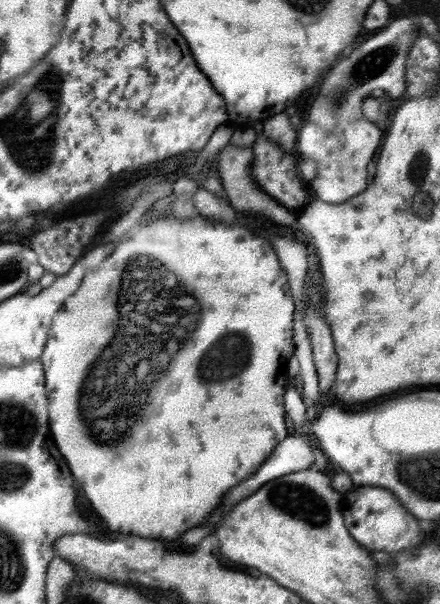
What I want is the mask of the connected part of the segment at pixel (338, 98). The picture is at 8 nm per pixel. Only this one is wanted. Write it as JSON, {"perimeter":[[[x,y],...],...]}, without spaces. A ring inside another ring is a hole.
{"perimeter":[[[404,16],[398,18],[382,28],[376,35],[364,40],[360,46],[356,46],[346,58],[338,60],[334,68],[326,74],[322,84],[318,86],[318,94],[304,118],[304,124],[300,128],[297,136],[298,150],[304,155],[305,159],[311,158],[318,163],[316,178],[309,184],[318,196],[318,199],[328,204],[337,205],[351,199],[352,196],[360,194],[368,185],[368,162],[372,160],[374,152],[378,150],[380,140],[383,139],[382,132],[366,117],[363,116],[362,105],[365,98],[370,97],[372,90],[381,88],[386,91],[387,97],[392,99],[402,98],[405,93],[405,64],[406,57],[410,52],[413,42],[417,39],[420,21],[418,16]]]}

